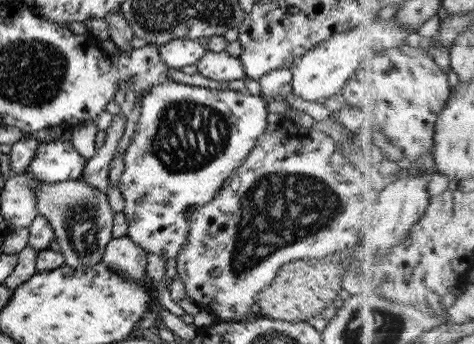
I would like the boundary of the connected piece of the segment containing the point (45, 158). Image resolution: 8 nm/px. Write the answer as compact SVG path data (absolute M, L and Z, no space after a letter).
M67 140L39 143L26 172L36 180L57 183L78 178L85 159Z

